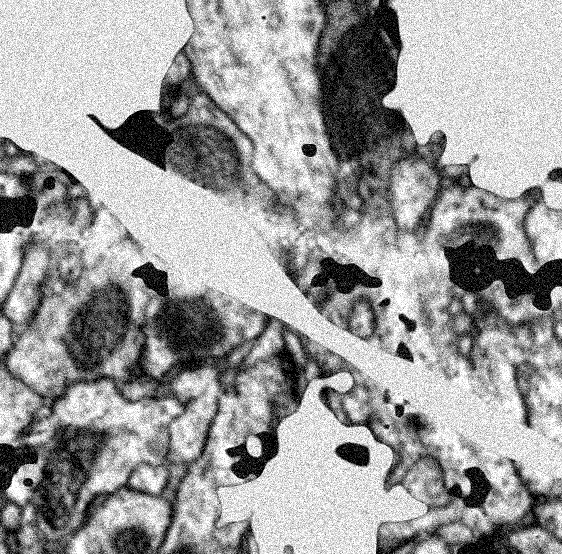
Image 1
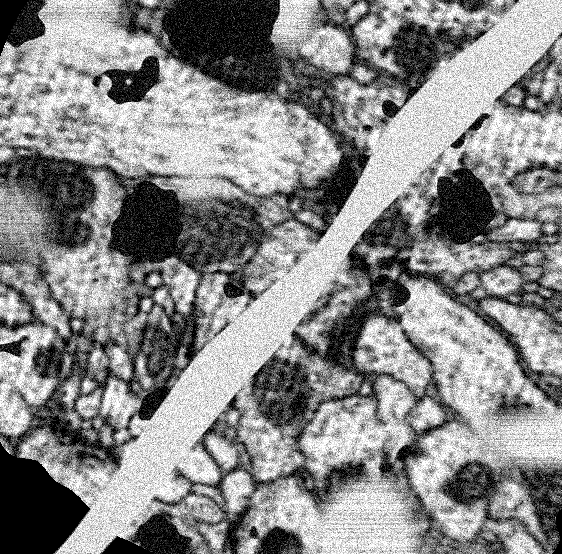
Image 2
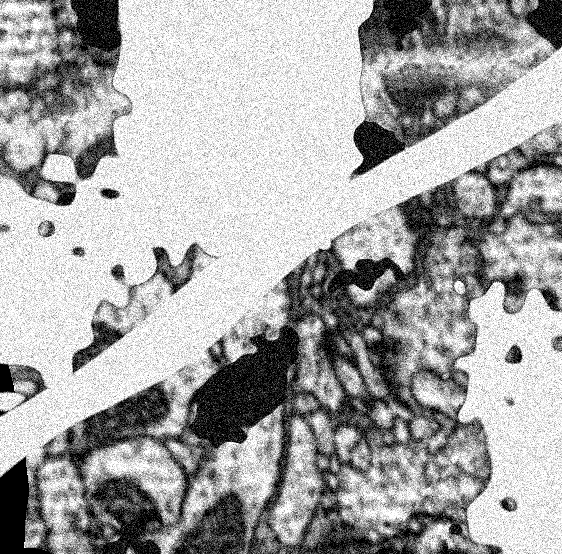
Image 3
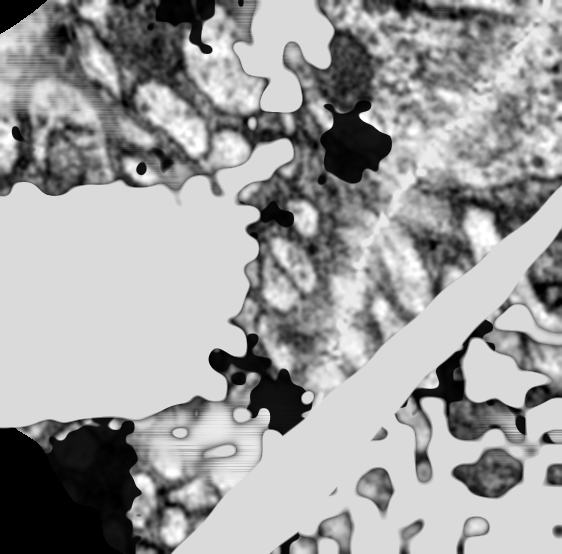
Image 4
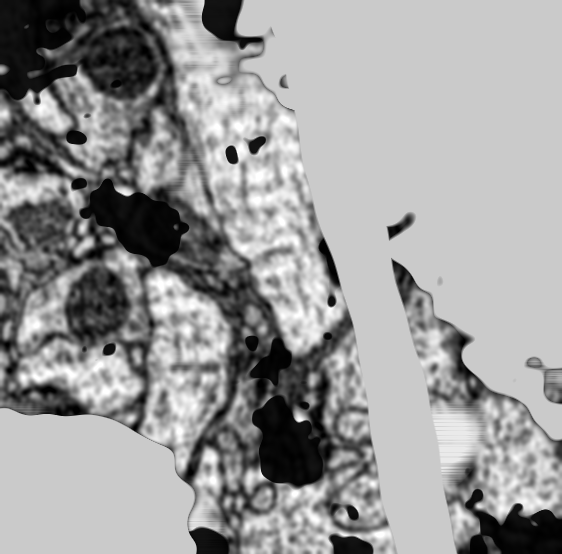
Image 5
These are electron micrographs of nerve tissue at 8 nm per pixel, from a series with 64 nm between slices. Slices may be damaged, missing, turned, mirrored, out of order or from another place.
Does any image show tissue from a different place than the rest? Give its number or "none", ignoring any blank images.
4

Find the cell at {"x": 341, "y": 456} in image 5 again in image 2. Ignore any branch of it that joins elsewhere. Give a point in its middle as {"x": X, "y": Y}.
{"x": 549, "y": 214}

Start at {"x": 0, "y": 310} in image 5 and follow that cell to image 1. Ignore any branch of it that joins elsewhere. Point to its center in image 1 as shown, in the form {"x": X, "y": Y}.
{"x": 25, "y": 299}

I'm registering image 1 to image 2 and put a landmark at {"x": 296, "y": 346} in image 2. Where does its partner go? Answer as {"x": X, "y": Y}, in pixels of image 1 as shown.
{"x": 149, "y": 310}

